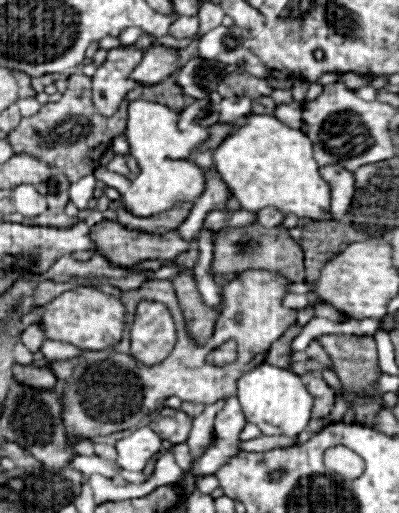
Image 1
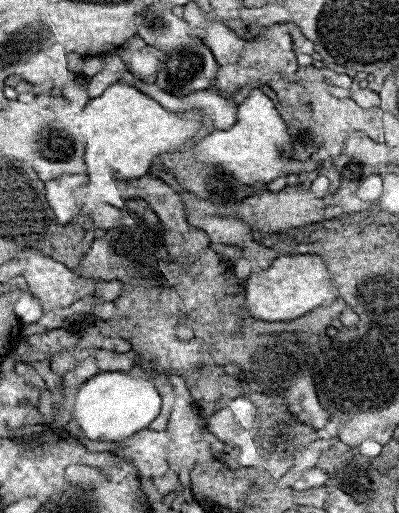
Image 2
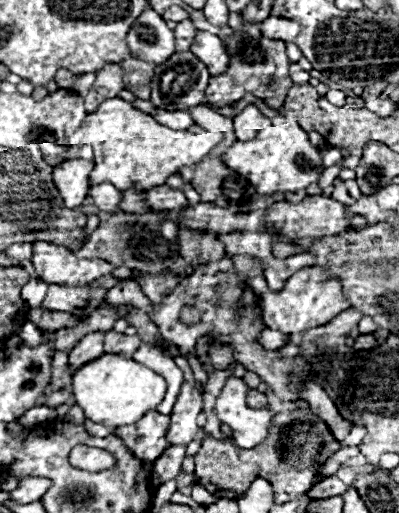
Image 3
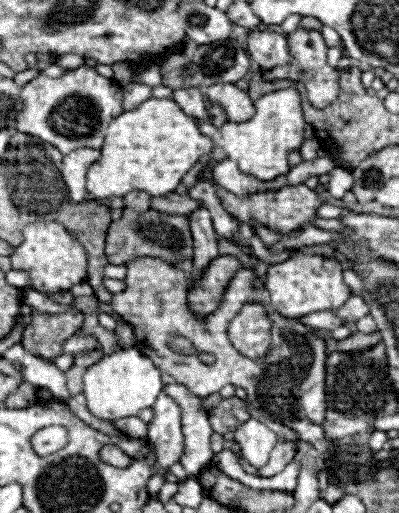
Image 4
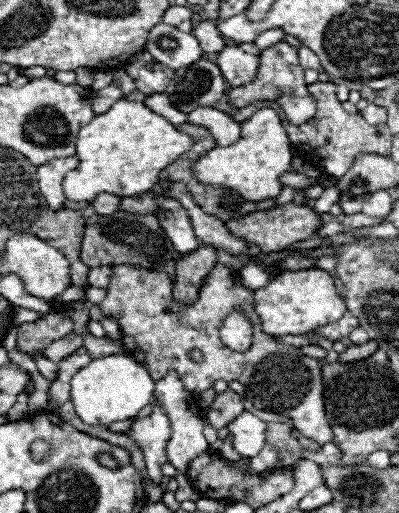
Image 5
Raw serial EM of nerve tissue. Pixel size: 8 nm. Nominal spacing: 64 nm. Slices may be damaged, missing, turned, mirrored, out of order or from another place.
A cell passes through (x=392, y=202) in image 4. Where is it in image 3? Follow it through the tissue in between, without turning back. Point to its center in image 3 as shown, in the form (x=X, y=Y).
(x=387, y=199)

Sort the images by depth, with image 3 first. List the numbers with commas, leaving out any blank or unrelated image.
3, 2, 5, 4, 1

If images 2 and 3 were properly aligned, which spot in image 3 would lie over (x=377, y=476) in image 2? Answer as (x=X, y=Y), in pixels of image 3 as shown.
(x=396, y=487)

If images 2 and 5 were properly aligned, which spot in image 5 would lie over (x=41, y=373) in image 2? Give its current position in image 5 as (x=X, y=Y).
(x=34, y=359)

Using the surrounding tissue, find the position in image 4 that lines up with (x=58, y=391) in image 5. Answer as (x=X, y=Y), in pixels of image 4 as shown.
(x=68, y=382)

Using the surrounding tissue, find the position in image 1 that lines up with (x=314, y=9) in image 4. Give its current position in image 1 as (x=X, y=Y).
(x=120, y=17)

